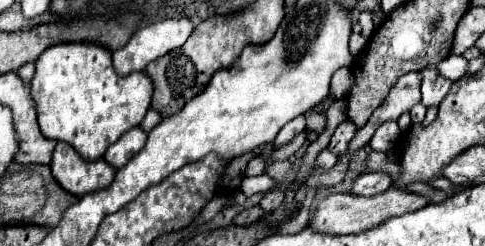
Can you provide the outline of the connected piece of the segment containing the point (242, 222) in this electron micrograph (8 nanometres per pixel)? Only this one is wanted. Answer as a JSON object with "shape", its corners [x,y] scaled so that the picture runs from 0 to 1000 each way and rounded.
{"shape":[[[522,837],[522,846],[501,854],[497,870],[489,870],[489,878],[480,886],[480,911],[489,911],[489,919],[518,919],[518,911],[526,911],[538,878],[542,878],[542,854],[538,854],[534,837]]]}

